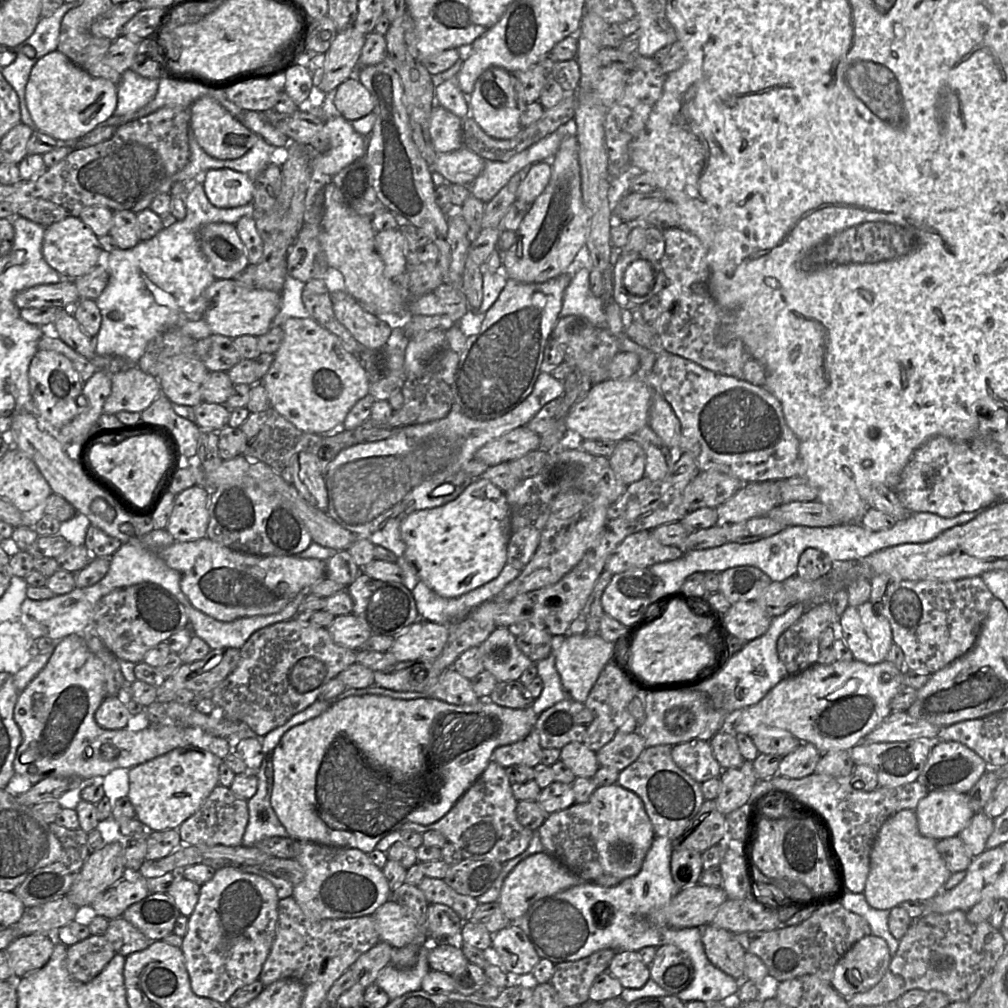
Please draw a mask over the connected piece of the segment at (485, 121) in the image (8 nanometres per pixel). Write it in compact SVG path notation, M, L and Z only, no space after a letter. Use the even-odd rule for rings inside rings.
M498 66L487 68L477 78L471 94L466 96L470 115L489 136L509 139L521 131L520 118L528 103L523 99L521 85L512 72Z

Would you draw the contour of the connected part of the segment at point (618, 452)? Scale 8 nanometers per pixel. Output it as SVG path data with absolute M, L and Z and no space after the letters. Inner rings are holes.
M631 438L617 442L613 454L608 459L617 478L627 486L639 481L644 476L645 452Z

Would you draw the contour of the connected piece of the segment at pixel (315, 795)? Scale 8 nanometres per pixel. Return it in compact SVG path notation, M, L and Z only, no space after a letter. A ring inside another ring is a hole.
M376 695L350 696L340 700L321 715L291 728L282 736L273 754L271 806L287 830L289 837L294 841L310 841L334 847L356 848L368 854L376 849L375 847L381 839L400 830L405 823L429 825L441 819L485 771L494 750L524 739L534 729L537 719L538 715L532 708L502 707L489 700L471 705L453 705L433 698L400 700Z

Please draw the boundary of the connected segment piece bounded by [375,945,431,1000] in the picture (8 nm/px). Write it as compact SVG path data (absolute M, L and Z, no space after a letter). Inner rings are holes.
M430 945L421 947L417 964L409 970L400 970L391 964L378 974L376 983L394 1000L408 992L422 989L422 980L431 970L428 963Z

